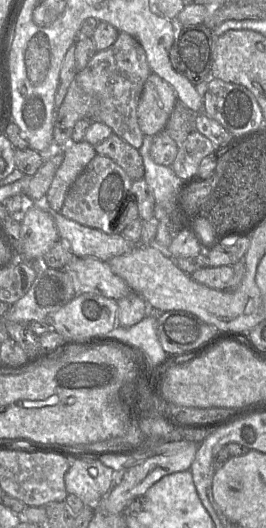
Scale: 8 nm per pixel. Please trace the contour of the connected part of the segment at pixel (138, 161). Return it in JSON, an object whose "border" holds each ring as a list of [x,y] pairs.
{"border":[[[116,134],[94,146],[97,154],[107,156],[121,166],[133,180],[144,179],[145,168],[138,149]]]}

